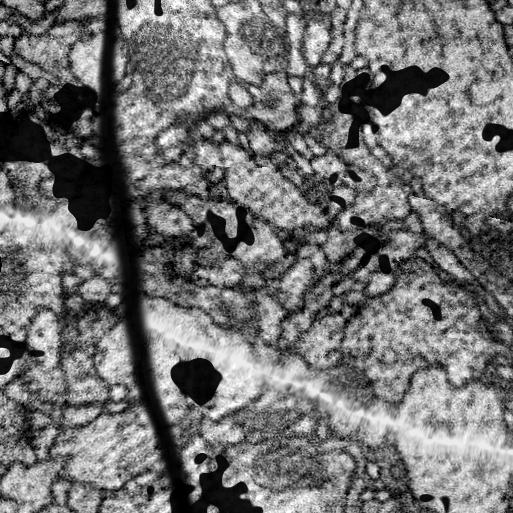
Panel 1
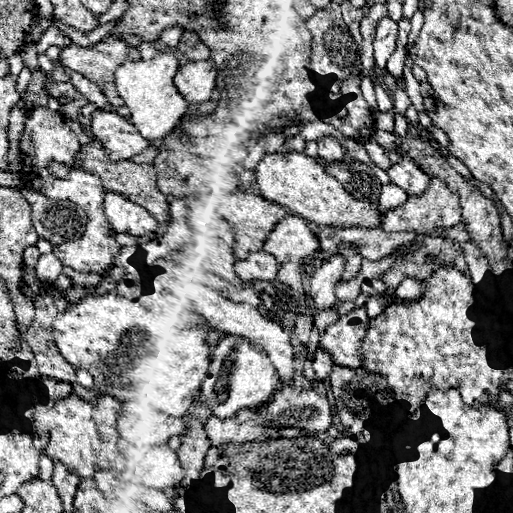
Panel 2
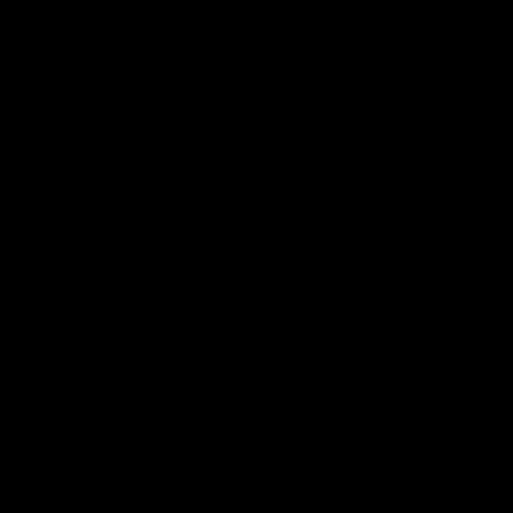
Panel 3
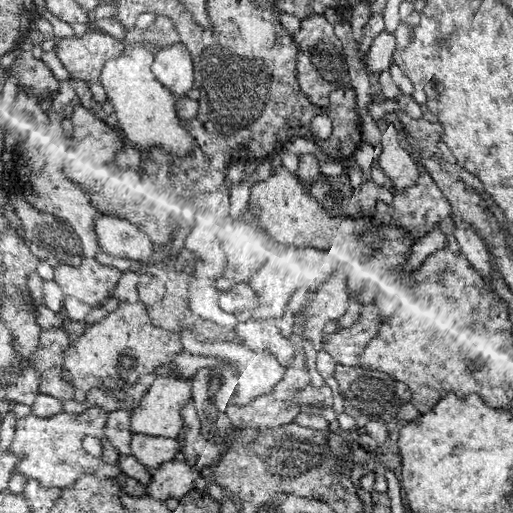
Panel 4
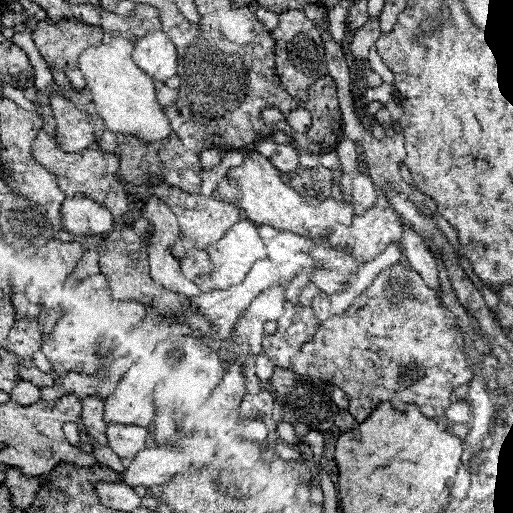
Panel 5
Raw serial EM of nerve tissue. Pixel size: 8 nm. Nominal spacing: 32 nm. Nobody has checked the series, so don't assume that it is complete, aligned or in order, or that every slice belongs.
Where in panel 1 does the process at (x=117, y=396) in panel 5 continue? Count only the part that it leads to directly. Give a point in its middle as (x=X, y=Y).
(x=162, y=368)

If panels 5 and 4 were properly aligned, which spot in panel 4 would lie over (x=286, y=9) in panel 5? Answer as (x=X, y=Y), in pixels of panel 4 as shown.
(x=307, y=14)

